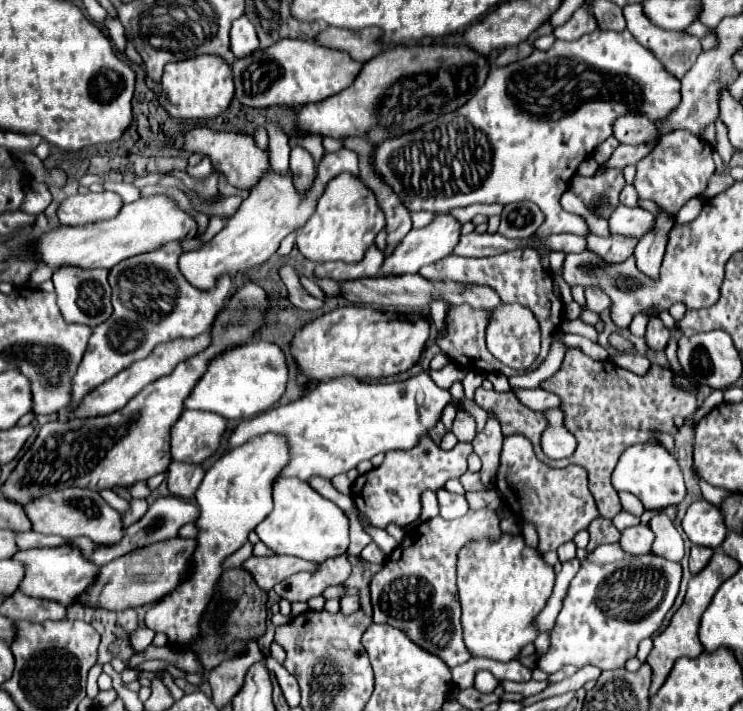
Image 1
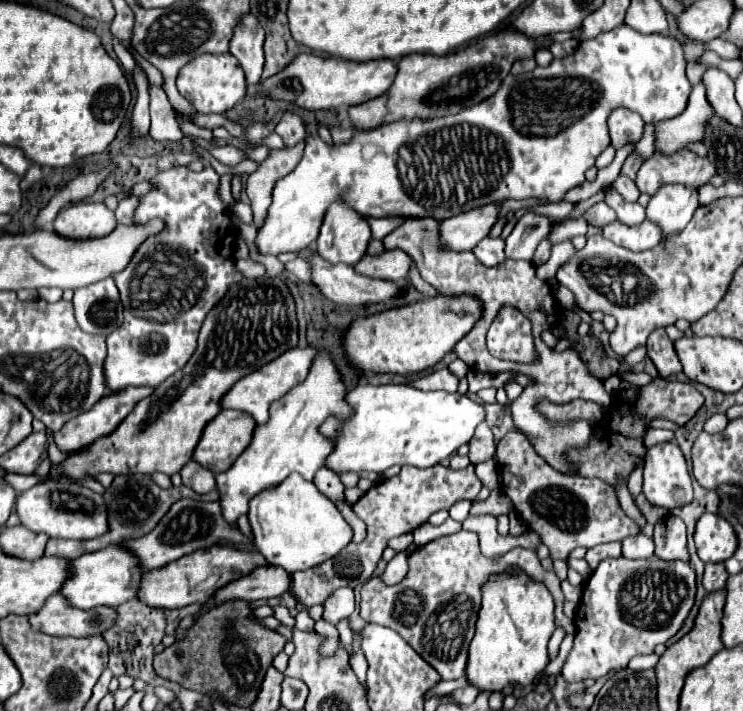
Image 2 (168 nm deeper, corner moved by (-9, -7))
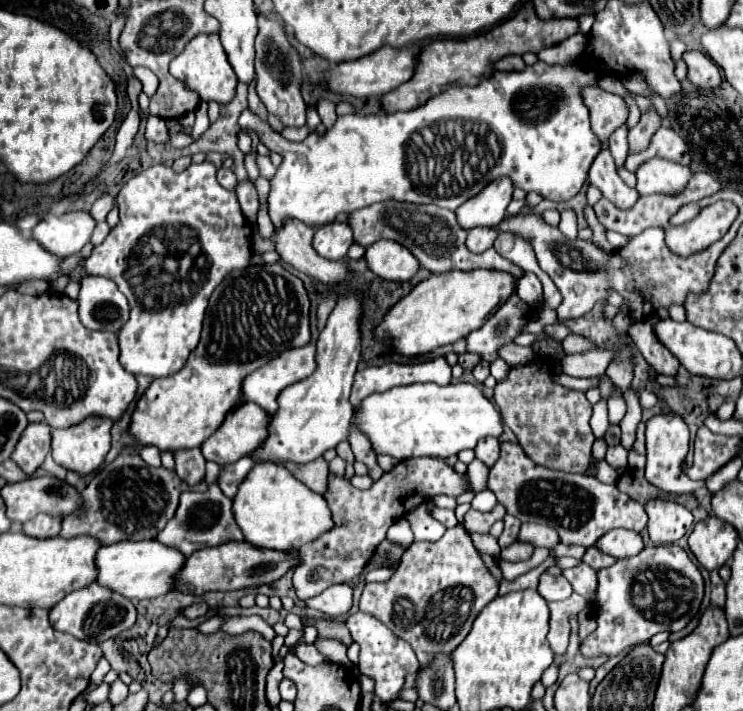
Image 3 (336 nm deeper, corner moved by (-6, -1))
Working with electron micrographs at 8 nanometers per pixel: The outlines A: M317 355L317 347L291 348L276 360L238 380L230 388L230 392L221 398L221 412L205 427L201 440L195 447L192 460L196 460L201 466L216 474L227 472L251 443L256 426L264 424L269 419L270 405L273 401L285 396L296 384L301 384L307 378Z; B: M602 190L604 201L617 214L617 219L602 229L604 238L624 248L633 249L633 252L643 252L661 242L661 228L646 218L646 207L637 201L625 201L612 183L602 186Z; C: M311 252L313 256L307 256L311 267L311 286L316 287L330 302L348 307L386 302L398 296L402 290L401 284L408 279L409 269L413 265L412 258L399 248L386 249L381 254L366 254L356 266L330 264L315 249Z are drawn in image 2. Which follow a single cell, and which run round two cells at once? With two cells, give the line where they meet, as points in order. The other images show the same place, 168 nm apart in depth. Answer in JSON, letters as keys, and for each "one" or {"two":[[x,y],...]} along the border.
{"A":{"two":[[222,409],[231,408],[246,411],[258,423]]},"B":{"two":[[617,219],[629,225],[646,219]]},"C":{"two":[[355,266],[354,268],[357,271],[369,277],[387,279],[400,284]]}}

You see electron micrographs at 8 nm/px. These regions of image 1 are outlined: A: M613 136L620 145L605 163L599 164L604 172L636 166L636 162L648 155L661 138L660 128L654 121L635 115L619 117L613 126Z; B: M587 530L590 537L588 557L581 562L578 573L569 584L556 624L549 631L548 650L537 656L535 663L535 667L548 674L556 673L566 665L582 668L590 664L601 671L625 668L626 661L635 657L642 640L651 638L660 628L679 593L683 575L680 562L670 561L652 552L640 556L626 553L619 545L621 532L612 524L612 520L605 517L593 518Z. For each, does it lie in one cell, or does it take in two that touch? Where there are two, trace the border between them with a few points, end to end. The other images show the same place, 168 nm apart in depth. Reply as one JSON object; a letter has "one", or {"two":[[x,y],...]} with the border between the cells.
{"A":{"two":[[620,144],[637,144],[654,144]]},"B":{"two":[[618,542],[600,544],[589,552]]}}

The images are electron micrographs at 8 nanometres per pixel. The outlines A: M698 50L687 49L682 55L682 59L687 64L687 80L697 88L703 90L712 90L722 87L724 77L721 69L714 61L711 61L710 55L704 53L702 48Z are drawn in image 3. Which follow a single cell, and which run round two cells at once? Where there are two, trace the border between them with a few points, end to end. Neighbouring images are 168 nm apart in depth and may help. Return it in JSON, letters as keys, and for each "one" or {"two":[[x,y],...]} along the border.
{"A":"one"}

